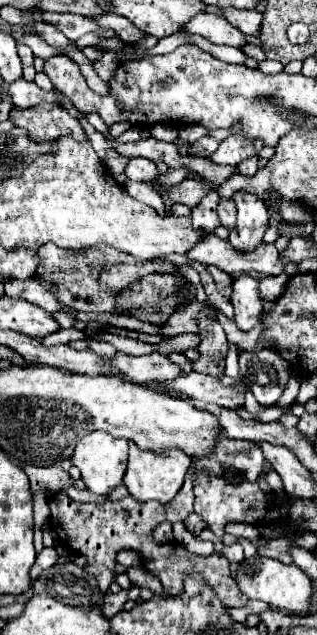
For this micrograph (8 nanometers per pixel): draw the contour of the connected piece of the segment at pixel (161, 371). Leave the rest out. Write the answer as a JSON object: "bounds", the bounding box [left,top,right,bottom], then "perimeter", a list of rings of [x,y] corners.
{"bounds":[105,352,181,384],"perimeter":[[[153,352],[153,354],[147,354],[147,356],[127,356],[127,354],[117,354],[117,358],[113,358],[113,360],[109,360],[109,358],[105,358],[107,362],[111,362],[113,366],[117,366],[127,378],[131,378],[133,382],[137,382],[137,384],[147,384],[147,382],[167,382],[167,380],[173,380],[173,378],[177,378],[177,376],[181,376],[181,368],[177,366],[177,364],[173,364],[173,362],[169,362],[163,354],[159,354],[159,352]]]}

